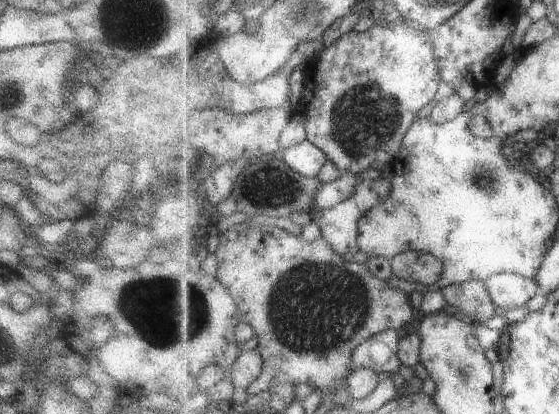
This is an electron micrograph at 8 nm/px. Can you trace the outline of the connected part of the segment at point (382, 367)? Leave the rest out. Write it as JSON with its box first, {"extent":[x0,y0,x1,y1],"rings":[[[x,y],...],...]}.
{"extent":[352,330,404,377],"rings":[[[389,330],[363,343],[353,355],[352,373],[364,366],[375,369],[379,374],[387,372],[391,377],[400,373],[401,366],[404,365],[399,358],[403,336],[397,330]]]}

